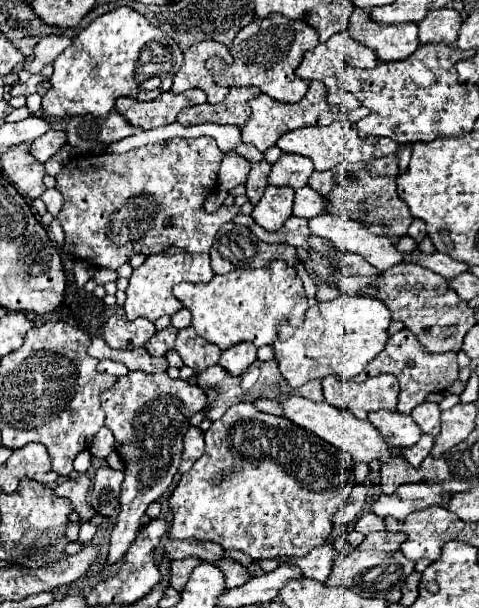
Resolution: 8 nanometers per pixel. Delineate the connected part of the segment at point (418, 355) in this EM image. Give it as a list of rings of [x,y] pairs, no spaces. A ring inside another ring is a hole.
[[[404,328],[388,338],[388,346],[380,358],[374,358],[364,374],[358,374],[354,380],[364,382],[366,378],[374,378],[378,374],[392,374],[398,378],[400,395],[396,412],[410,414],[418,404],[426,402],[426,398],[434,392],[444,392],[456,378],[458,378],[458,364],[456,364],[456,352],[444,352],[444,354],[430,354],[422,348],[420,340],[412,334],[412,330]]]

